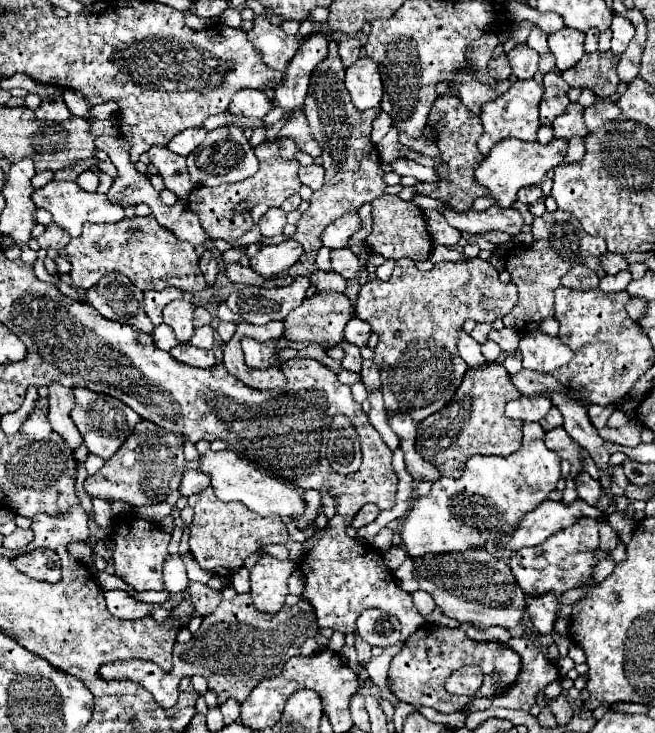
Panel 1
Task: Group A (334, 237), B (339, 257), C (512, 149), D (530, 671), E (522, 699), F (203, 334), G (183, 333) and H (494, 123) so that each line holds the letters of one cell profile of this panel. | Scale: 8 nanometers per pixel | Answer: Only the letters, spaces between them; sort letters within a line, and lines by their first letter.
A
B
C
D E
F
G
H

